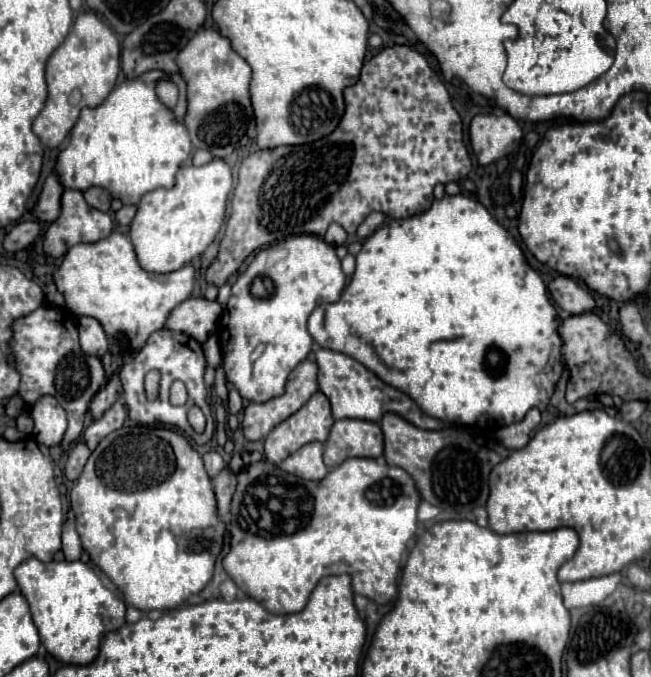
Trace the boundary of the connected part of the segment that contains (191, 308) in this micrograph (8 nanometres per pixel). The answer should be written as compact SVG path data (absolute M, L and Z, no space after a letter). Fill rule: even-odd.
M189 297L171 311L165 327L187 333L189 337L195 337L199 343L203 343L207 335L219 327L221 313L223 307L217 301L207 301L205 297Z

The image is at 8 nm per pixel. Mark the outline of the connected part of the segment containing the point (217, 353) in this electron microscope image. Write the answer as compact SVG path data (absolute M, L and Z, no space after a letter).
M217 333L209 335L209 339L203 343L203 351L205 351L209 367L221 367L223 365L223 353L221 353L221 347L217 341Z

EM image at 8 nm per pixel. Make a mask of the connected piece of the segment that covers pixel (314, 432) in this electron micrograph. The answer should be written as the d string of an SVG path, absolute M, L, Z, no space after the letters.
M317 391L297 413L279 423L265 439L265 457L271 463L281 463L289 453L297 451L305 443L325 443L333 425L331 405L327 397Z

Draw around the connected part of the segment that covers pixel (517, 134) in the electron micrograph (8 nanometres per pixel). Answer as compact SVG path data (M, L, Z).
M475 115L469 127L471 145L481 165L507 155L523 141L523 131L511 115Z

